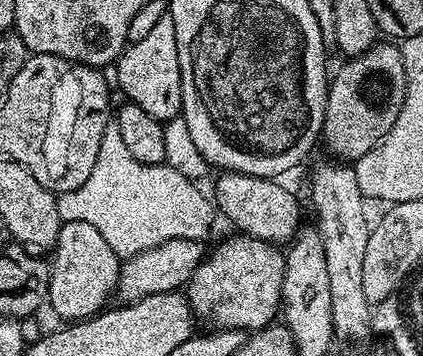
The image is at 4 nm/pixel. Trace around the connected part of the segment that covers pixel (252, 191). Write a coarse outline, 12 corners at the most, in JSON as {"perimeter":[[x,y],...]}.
{"perimeter":[[224,171],[213,203],[236,232],[290,244],[299,203],[282,182]]}

